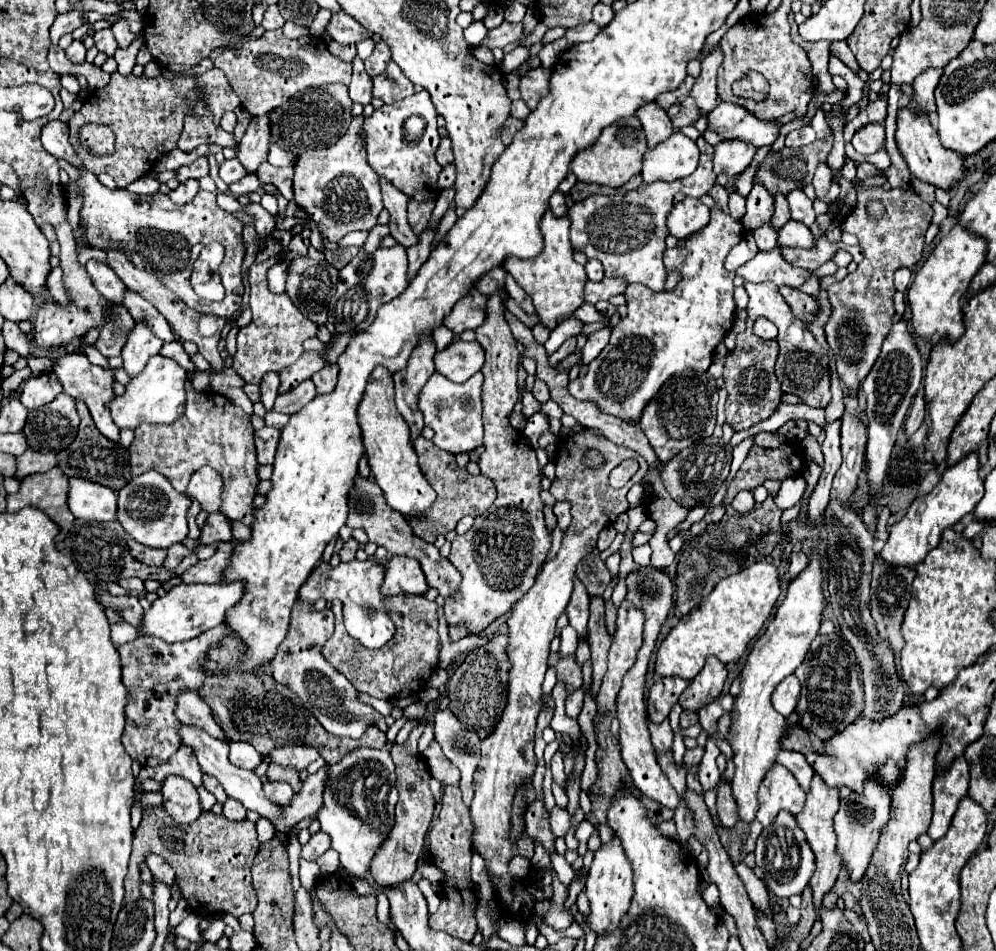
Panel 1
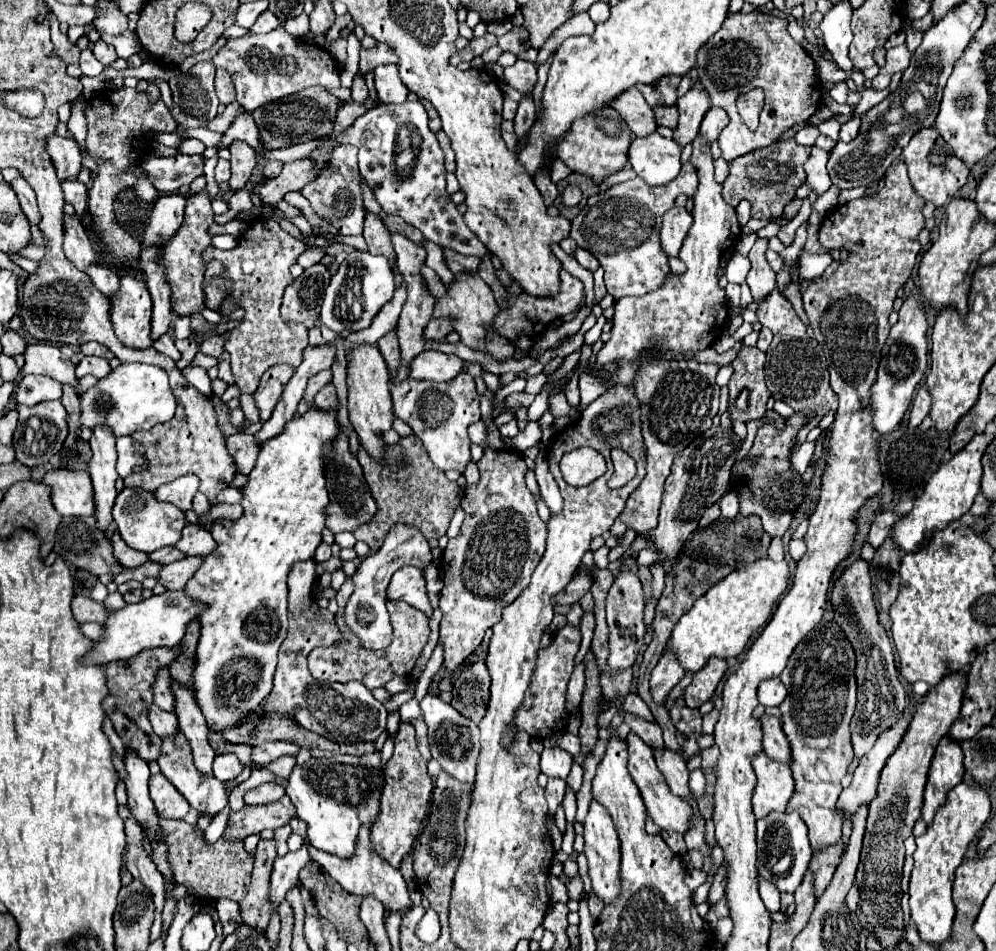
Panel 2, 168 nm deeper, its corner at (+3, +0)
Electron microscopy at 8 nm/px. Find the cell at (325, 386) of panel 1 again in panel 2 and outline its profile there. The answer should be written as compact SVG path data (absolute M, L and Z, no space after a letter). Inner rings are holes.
M328 382L318 394L316 394L316 400L314 400L316 406L324 408L324 410L334 410L338 406L338 400L336 400L336 390L334 390L334 382Z

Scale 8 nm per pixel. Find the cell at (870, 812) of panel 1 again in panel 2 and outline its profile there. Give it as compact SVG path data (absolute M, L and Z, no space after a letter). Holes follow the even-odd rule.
M906 708L904 716L898 720L898 724L892 726L890 730L882 732L878 736L876 744L872 746L872 750L860 758L860 764L854 770L852 784L848 788L844 788L838 798L838 808L842 810L844 820L852 820L852 816L858 812L858 808L868 806L874 800L874 796L878 794L880 772L882 772L886 760L890 758L890 754L902 742L902 736L908 728L910 718L912 718L912 710Z

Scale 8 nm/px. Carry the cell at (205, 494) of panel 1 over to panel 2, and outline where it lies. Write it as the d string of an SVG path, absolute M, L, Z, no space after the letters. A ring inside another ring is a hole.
M188 474L188 476L180 476L176 478L174 482L166 484L166 486L160 486L154 494L158 500L162 502L172 502L176 504L180 510L192 510L192 500L196 496L200 488L200 482L198 482L198 476L194 474Z

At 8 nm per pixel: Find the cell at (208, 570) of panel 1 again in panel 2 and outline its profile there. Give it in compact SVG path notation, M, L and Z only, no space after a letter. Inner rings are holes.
M188 556L184 560L164 566L160 572L160 584L164 584L168 590L184 590L186 582L194 576L194 570L198 570L202 562L202 556Z

